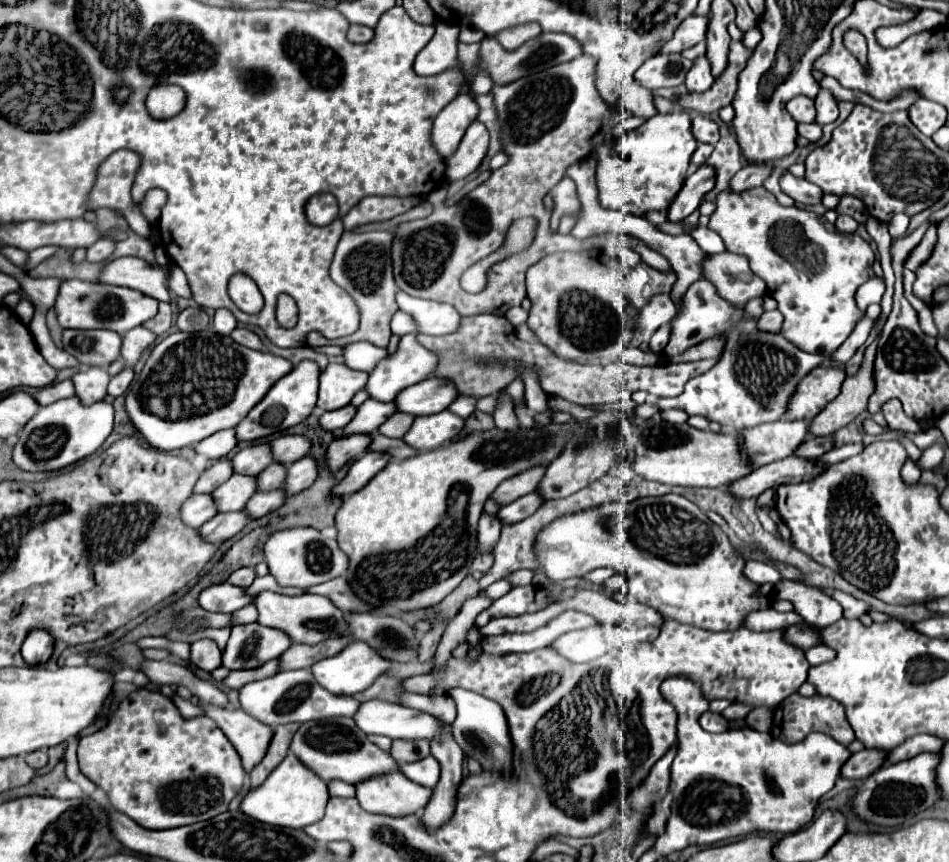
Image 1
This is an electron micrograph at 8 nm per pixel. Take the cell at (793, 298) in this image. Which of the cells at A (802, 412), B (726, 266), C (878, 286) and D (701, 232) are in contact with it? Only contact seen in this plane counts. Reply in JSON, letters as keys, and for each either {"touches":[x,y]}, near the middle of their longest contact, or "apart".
{"A":{"touches":[832,367]},"B":{"touches":[750,267]},"C":{"touches":[855,293]},"D":{"touches":[718,234]}}

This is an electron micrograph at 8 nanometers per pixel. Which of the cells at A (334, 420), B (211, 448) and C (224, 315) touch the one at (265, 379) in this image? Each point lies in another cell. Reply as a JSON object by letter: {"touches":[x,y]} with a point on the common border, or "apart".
{"A":"apart","B":{"touches":[212,434]},"C":{"touches":[218,332]}}

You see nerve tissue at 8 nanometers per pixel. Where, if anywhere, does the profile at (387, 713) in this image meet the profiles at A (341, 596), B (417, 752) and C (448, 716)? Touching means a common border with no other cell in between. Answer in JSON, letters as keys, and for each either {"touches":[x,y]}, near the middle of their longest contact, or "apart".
{"A":"apart","B":{"touches":[412,739]},"C":{"touches":[421,710]}}

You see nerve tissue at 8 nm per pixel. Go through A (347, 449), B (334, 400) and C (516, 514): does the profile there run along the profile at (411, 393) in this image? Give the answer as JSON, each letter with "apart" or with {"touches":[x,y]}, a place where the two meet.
{"A":"apart","B":"apart","C":"apart"}

